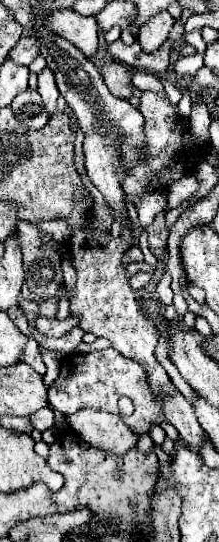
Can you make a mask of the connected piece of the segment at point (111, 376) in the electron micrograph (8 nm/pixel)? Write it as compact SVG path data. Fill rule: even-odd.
M105 348L101 352L79 354L79 356L65 356L61 360L59 378L49 388L49 402L51 402L51 406L55 410L63 412L65 416L69 416L69 414L85 408L85 406L119 414L117 400L121 396L127 396L127 398L133 400L135 412L131 416L123 418L123 420L125 420L125 424L137 436L147 434L149 432L149 424L157 424L157 418L163 416L159 402L155 400L153 392L149 390L149 384L147 384L143 368L135 360L123 358L113 348Z

